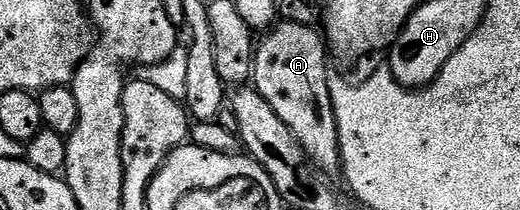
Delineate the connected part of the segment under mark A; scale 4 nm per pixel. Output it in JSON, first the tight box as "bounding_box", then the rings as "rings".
{"bounding_box":[253,22,341,173],"rings":[[[279,22],[266,33],[262,41],[258,41],[255,50],[255,71],[253,73],[253,86],[273,106],[277,118],[289,126],[293,138],[307,151],[307,156],[316,168],[324,173],[338,173],[341,168],[339,158],[339,139],[337,138],[337,118],[331,101],[331,80],[327,76],[327,60],[329,49],[324,37],[315,33],[314,27],[306,28],[300,24]]]}

